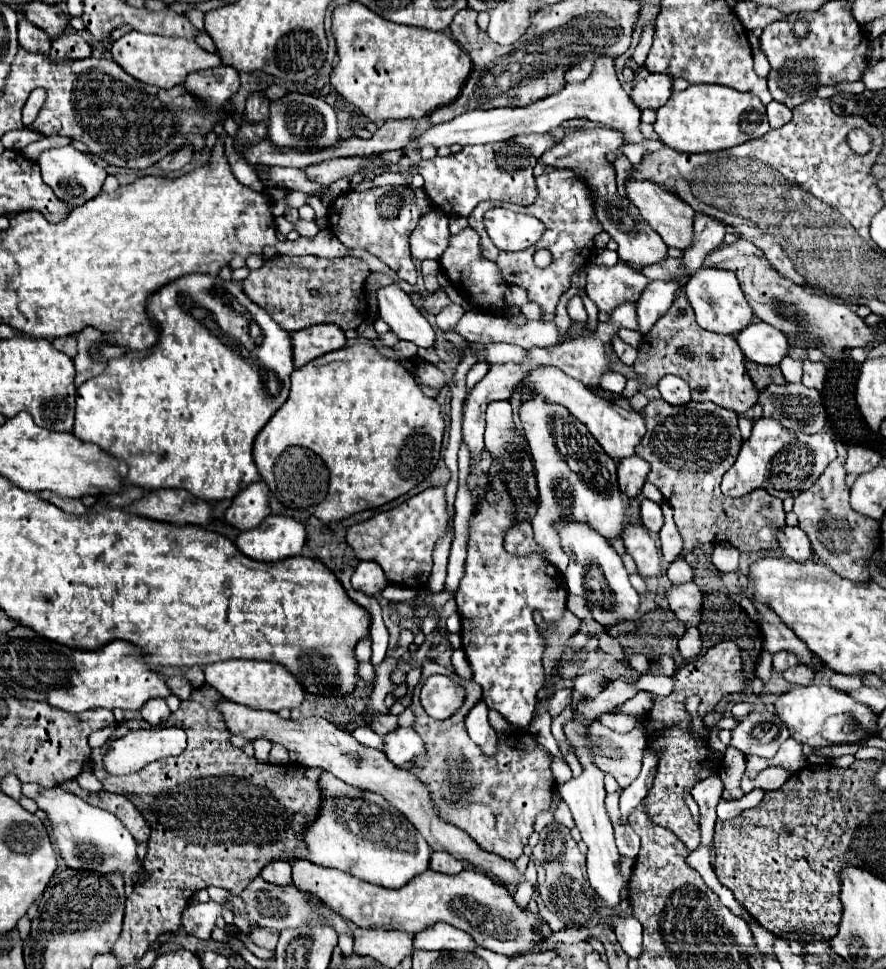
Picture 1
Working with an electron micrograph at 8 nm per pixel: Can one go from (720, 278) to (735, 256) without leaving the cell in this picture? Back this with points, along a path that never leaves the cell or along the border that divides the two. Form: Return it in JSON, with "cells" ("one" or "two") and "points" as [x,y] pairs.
{"cells":"two","points":[[703,266],[727,269],[734,273],[738,278],[744,297],[746,297],[750,307],[755,311],[756,320]]}

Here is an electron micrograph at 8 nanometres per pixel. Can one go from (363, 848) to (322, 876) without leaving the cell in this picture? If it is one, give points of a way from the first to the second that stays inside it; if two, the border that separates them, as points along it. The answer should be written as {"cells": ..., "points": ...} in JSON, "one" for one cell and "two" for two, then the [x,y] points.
{"cells":"two","points":[[301,857],[303,860],[316,863],[316,865],[339,869],[351,873],[354,877],[359,877],[362,881],[380,885]]}

